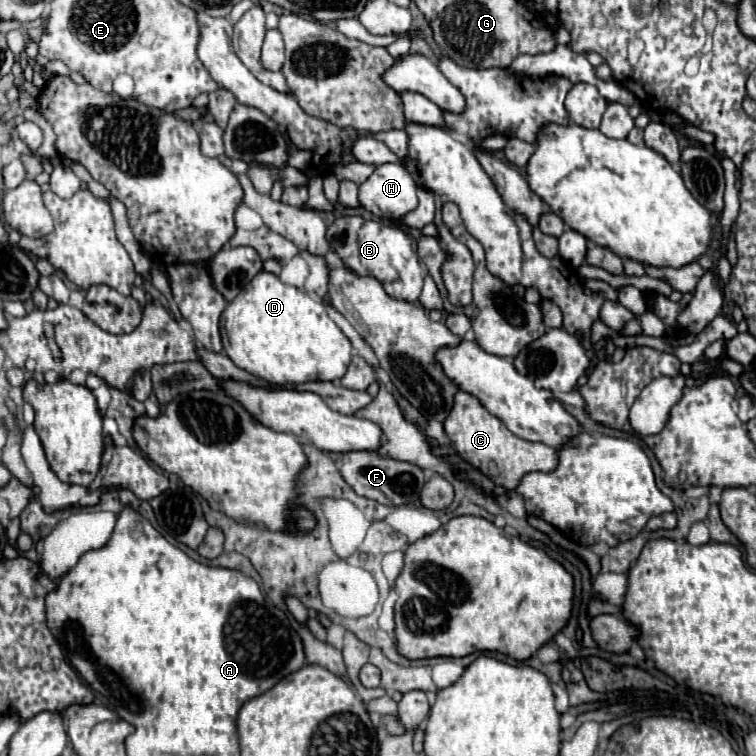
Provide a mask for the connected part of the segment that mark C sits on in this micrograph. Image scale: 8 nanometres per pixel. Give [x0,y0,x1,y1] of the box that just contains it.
[443,392,557,490]

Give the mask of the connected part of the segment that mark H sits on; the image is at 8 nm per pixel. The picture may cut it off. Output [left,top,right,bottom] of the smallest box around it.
[359,164,417,220]

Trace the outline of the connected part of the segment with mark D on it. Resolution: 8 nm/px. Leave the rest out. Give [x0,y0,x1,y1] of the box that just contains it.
[220,270,351,384]

